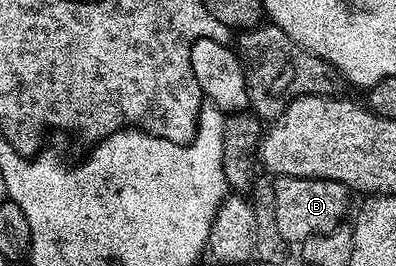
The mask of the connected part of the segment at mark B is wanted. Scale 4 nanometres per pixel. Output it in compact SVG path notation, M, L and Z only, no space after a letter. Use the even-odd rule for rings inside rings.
M280 176L274 180L276 202L276 230L291 245L301 245L303 240L315 236L317 232L330 232L343 223L342 215L350 208L352 193L340 182Z

